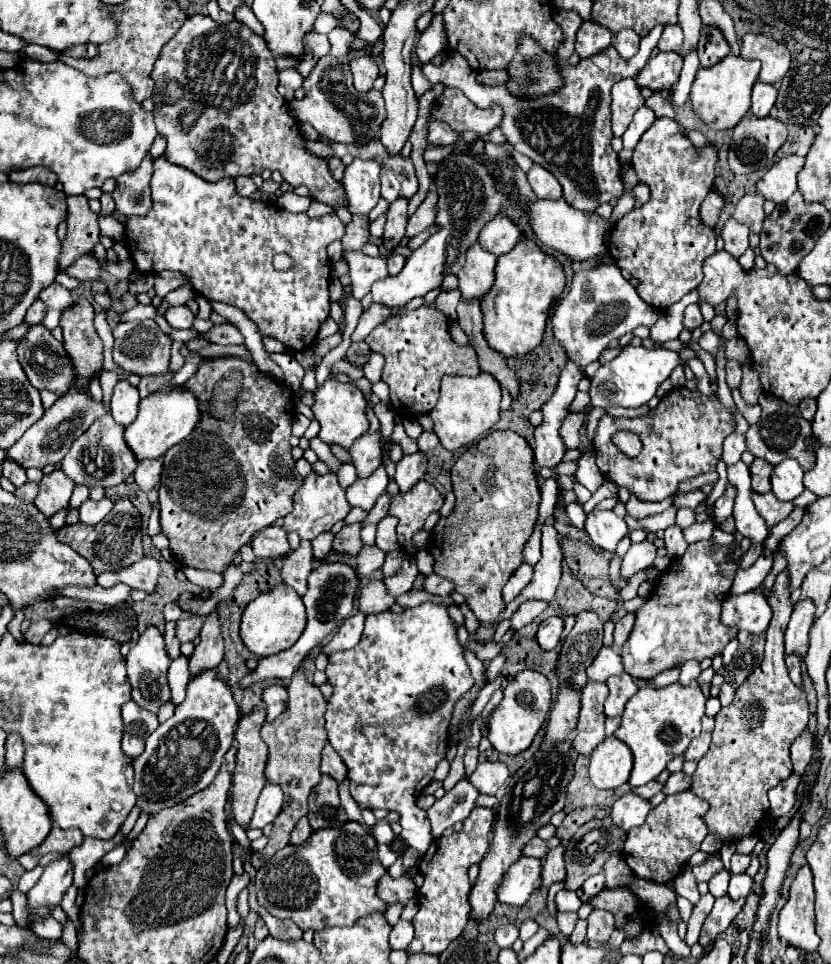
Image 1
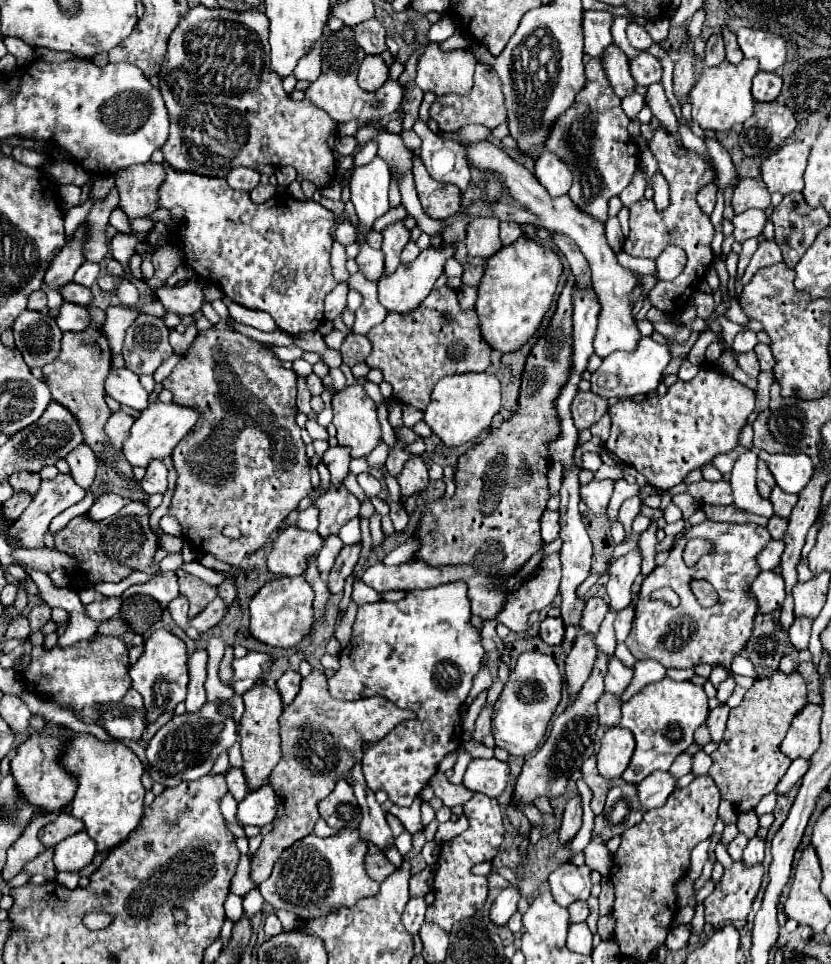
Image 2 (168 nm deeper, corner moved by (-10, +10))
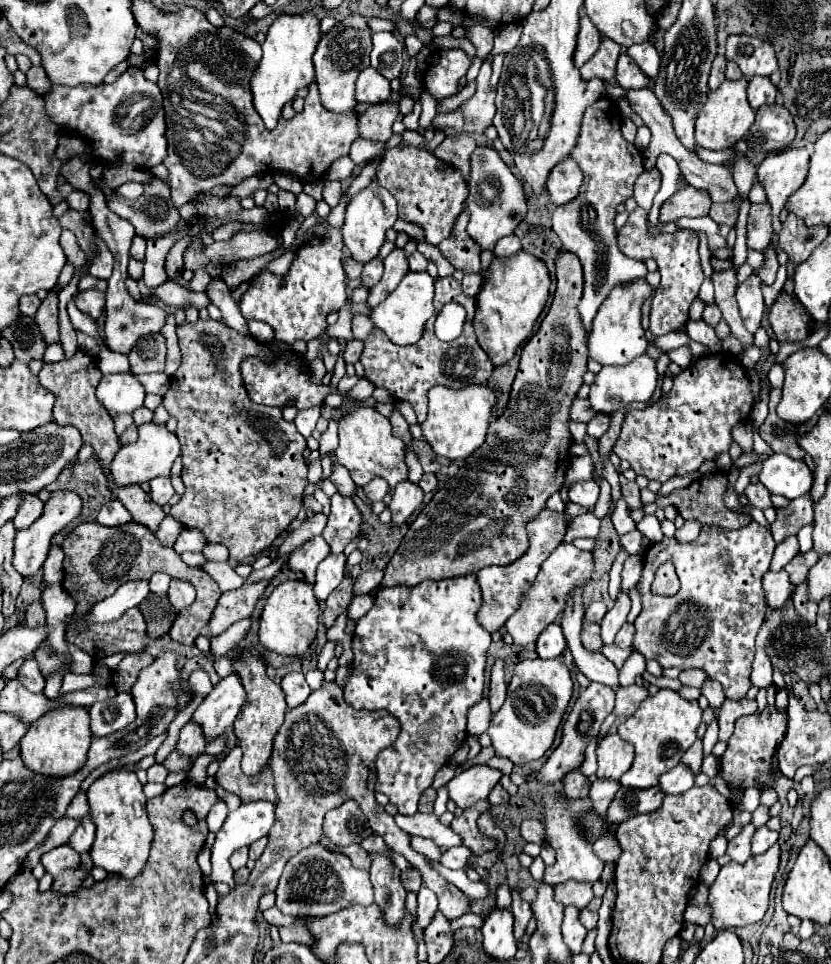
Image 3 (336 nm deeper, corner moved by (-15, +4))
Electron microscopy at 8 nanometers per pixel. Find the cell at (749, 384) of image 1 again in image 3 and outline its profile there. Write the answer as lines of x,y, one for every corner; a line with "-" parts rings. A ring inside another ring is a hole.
725,269
725,271
715,271
713,273
713,285
715,285
715,303
723,313
723,319
731,327
731,335
737,339
743,339
743,343
749,343
747,347
753,345
753,335
749,335
743,327
739,307
735,301
735,289
737,289
737,273
735,269

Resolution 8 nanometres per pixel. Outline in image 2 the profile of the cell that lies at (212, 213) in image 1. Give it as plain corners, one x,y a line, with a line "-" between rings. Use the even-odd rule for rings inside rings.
162,163
166,179
158,189
158,205
162,209
182,207
184,221
174,233
174,241
180,245
184,259
192,271
208,283
222,285
228,299
248,309
260,309
274,317
278,329
288,335
316,331
324,321
324,297
336,287
336,279
330,267
330,249
334,243
332,227
340,225
334,211
322,207
316,201
298,201
294,197
276,195
266,203
254,203
248,193
236,191
226,179
206,177
190,171
176,171
170,163

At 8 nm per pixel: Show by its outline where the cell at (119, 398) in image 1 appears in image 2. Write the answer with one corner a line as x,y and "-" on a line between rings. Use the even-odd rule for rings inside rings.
112,369
106,379
106,393
120,405
144,411
148,407
148,393
138,381
138,375
130,369

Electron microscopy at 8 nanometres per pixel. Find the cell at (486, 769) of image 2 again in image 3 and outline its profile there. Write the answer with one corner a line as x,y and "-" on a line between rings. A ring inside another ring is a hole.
473,765
463,773
455,775
445,787
447,787
449,799
455,801
457,807
467,809
473,803
487,799
487,795
499,783
499,779
501,779
501,773
497,769
491,769
487,765

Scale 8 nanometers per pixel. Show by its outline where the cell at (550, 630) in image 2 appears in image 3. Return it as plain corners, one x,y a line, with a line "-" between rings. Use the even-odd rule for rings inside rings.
551,623
537,639
537,655
541,659
525,659
515,665
511,683
507,687
507,699
493,715
487,729
497,757
507,757
515,765
521,765
533,759
541,759
551,749
573,691
569,669
565,663
555,659
565,651
565,645
567,643
563,639
561,625

